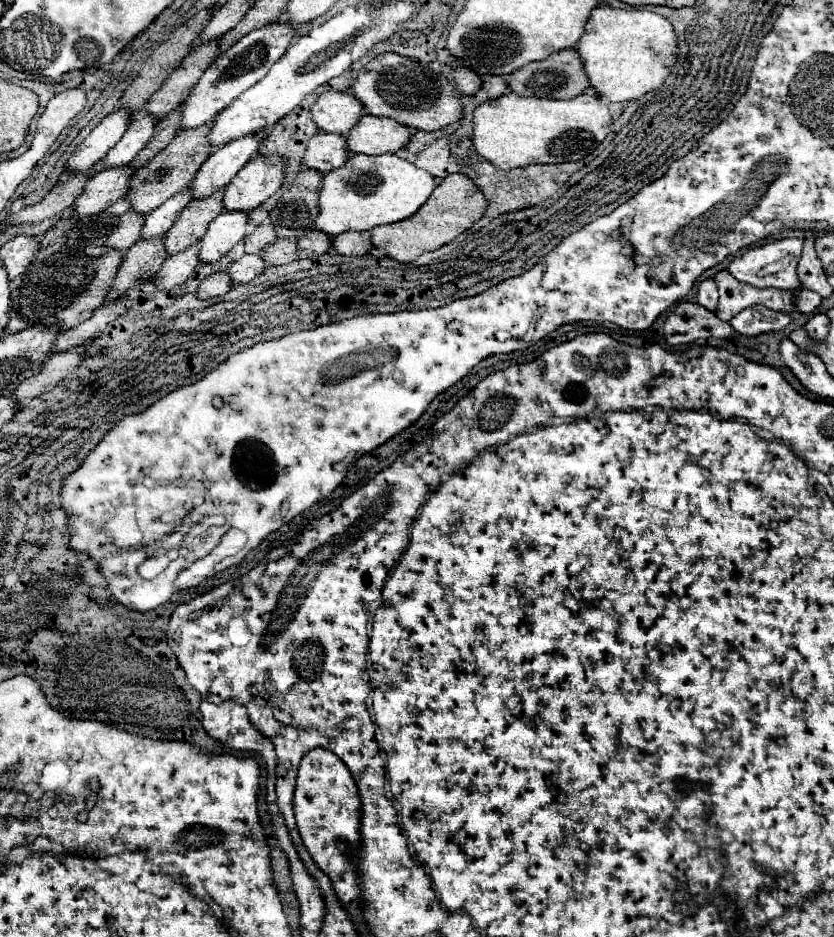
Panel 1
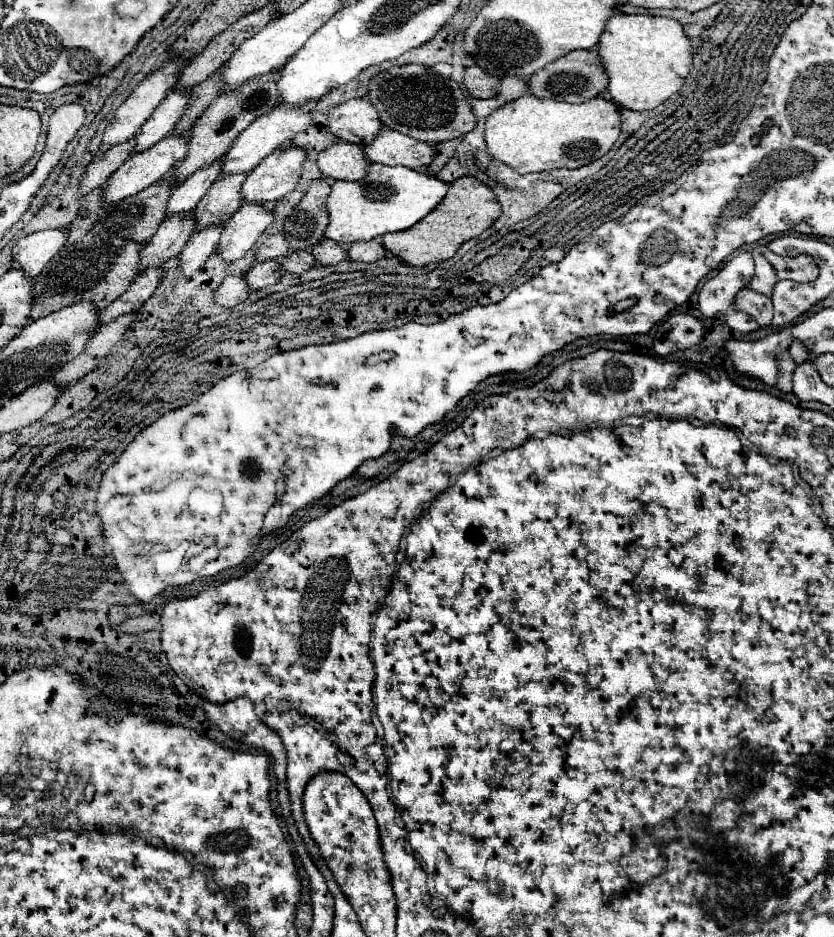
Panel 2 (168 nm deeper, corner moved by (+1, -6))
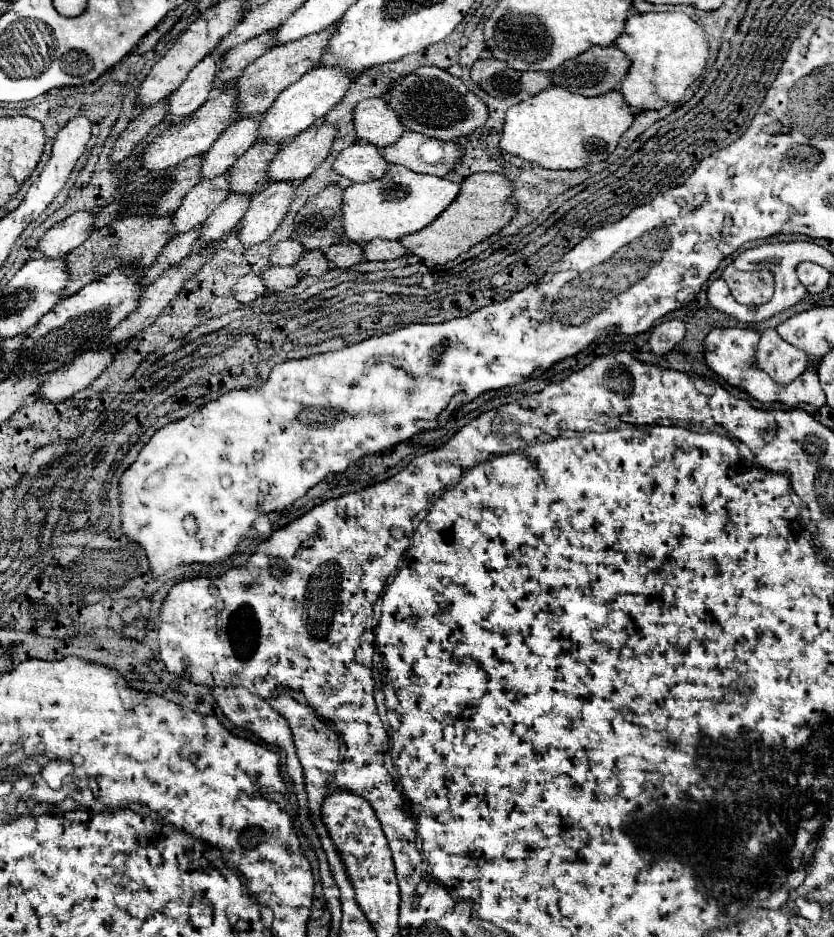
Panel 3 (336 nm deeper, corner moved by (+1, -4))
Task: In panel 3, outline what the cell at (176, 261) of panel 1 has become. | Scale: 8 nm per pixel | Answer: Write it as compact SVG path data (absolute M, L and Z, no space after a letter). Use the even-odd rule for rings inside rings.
M229 195L223 203L217 205L215 213L211 213L207 221L201 225L199 241L209 243L209 241L219 241L225 235L229 235L239 223L239 219L243 217L243 213L247 211L247 205L249 205L249 197Z

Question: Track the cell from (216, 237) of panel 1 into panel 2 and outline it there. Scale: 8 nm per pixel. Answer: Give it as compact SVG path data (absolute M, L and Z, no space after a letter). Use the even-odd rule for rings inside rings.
M243 203L241 209L227 221L221 233L221 241L217 245L217 253L225 261L241 259L267 231L273 219L275 219L275 211L269 211L265 205Z

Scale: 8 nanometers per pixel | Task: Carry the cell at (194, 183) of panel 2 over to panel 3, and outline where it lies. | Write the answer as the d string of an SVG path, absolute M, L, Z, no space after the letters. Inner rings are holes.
M255 117L255 121L239 121L239 125L227 127L211 149L203 153L201 179L213 179L227 173L237 157L255 143L255 125L259 121L261 117Z

